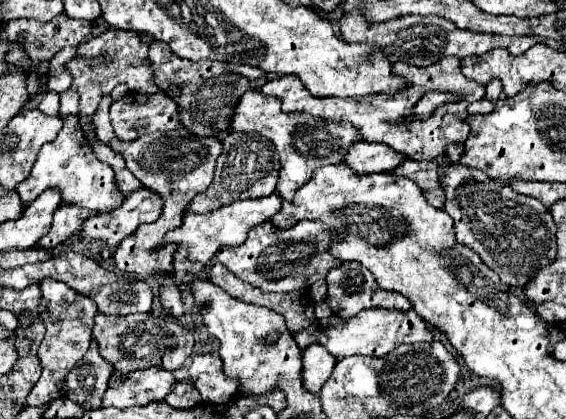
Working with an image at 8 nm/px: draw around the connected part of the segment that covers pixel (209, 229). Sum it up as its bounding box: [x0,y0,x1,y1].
[167,192,281,260]

